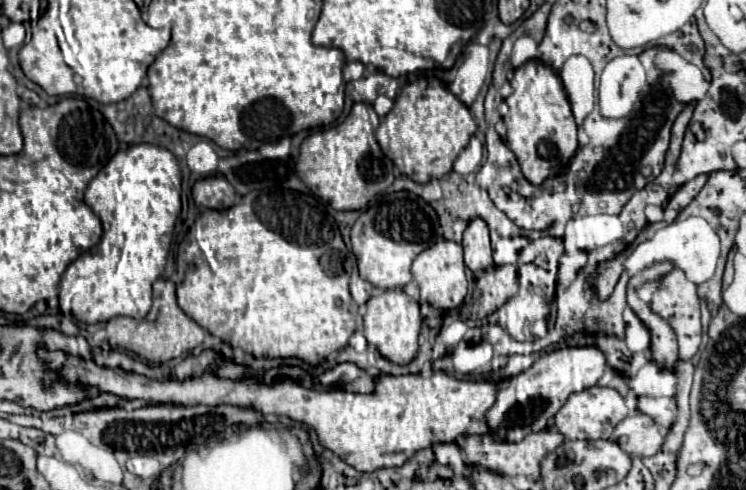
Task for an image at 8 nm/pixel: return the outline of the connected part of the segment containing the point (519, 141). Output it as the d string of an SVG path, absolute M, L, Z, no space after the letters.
M528 61L518 67L510 85L512 95L499 106L501 118L508 127L506 143L514 151L524 177L530 183L540 185L544 179L562 173L566 163L576 153L576 121L570 111L566 91L562 87L562 79L554 69L550 69L542 61Z

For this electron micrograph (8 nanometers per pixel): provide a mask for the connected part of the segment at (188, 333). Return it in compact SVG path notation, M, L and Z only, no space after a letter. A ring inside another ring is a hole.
M158 279L152 285L153 303L150 313L144 319L130 319L130 317L114 317L106 323L106 339L112 349L132 351L146 361L164 363L176 359L194 347L202 345L206 331L192 321L176 303L176 287L172 281Z

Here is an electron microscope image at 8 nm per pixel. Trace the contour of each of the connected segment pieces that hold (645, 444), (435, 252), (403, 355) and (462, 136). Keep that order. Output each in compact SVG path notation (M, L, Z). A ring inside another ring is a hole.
M632 413L618 423L610 439L616 441L624 451L630 451L630 455L650 457L662 449L664 433L650 415Z
M438 239L426 251L422 251L412 263L412 277L420 287L420 297L426 299L436 309L456 309L462 305L467 295L468 282L466 278L466 265L462 261L462 247L448 239Z
M388 289L380 295L374 295L366 303L364 315L364 335L370 345L374 345L382 357L390 359L392 363L406 365L414 359L418 351L418 333L420 333L422 317L418 303L408 297L402 289Z
M420 77L408 83L394 99L392 111L376 129L376 139L404 175L416 183L428 183L452 171L454 159L474 133L476 121L470 109L438 77Z

